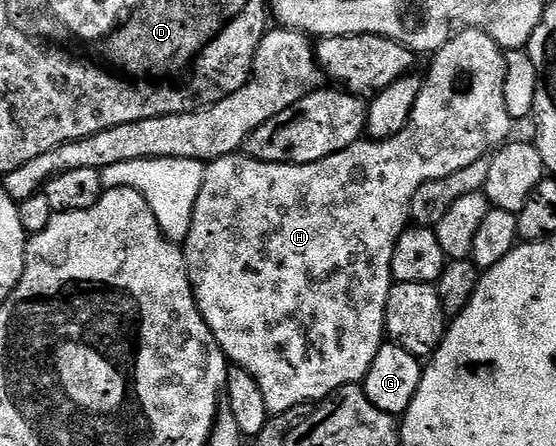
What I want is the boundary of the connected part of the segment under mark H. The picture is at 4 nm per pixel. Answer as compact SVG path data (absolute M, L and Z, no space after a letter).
M461 30L448 44L444 44L444 48L440 48L429 62L430 71L424 74L422 91L416 100L416 108L412 112L409 124L404 128L404 132L388 140L359 140L348 148L332 156L324 156L324 160L316 160L312 164L261 162L245 152L239 152L224 156L206 166L204 184L200 188L200 196L196 196L190 231L184 243L186 271L190 273L196 304L208 328L216 336L218 347L233 365L244 368L254 377L256 384L260 384L260 392L264 392L264 404L270 415L286 413L305 402L317 404L340 388L361 383L365 379L368 368L372 368L372 360L376 360L376 352L380 352L387 337L386 305L392 285L392 252L396 248L398 237L407 225L416 188L420 188L420 184L428 180L460 172L460 168L468 168L468 164L476 164L476 160L487 157L511 137L512 119L507 106L504 105L506 54L502 47L496 44L496 40L489 38L483 30Z

